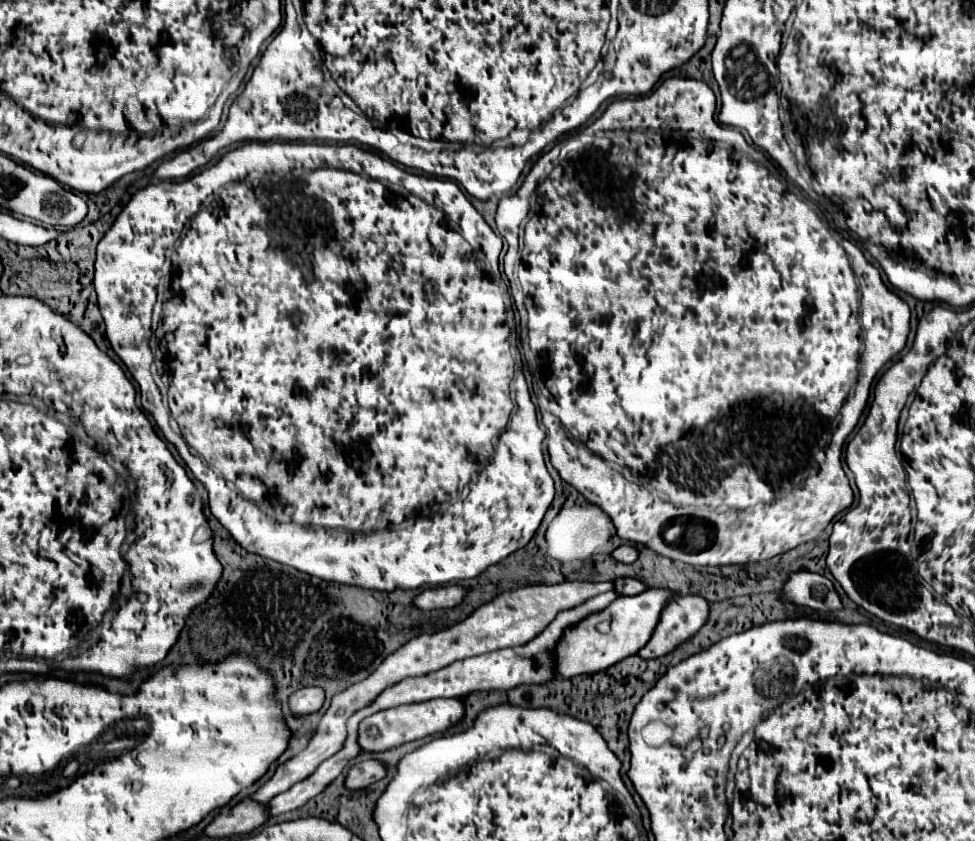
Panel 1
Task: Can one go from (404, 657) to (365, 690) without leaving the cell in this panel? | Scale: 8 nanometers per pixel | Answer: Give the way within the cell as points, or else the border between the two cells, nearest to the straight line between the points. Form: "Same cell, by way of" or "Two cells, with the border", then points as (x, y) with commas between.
Same cell, by way of (386, 673)

